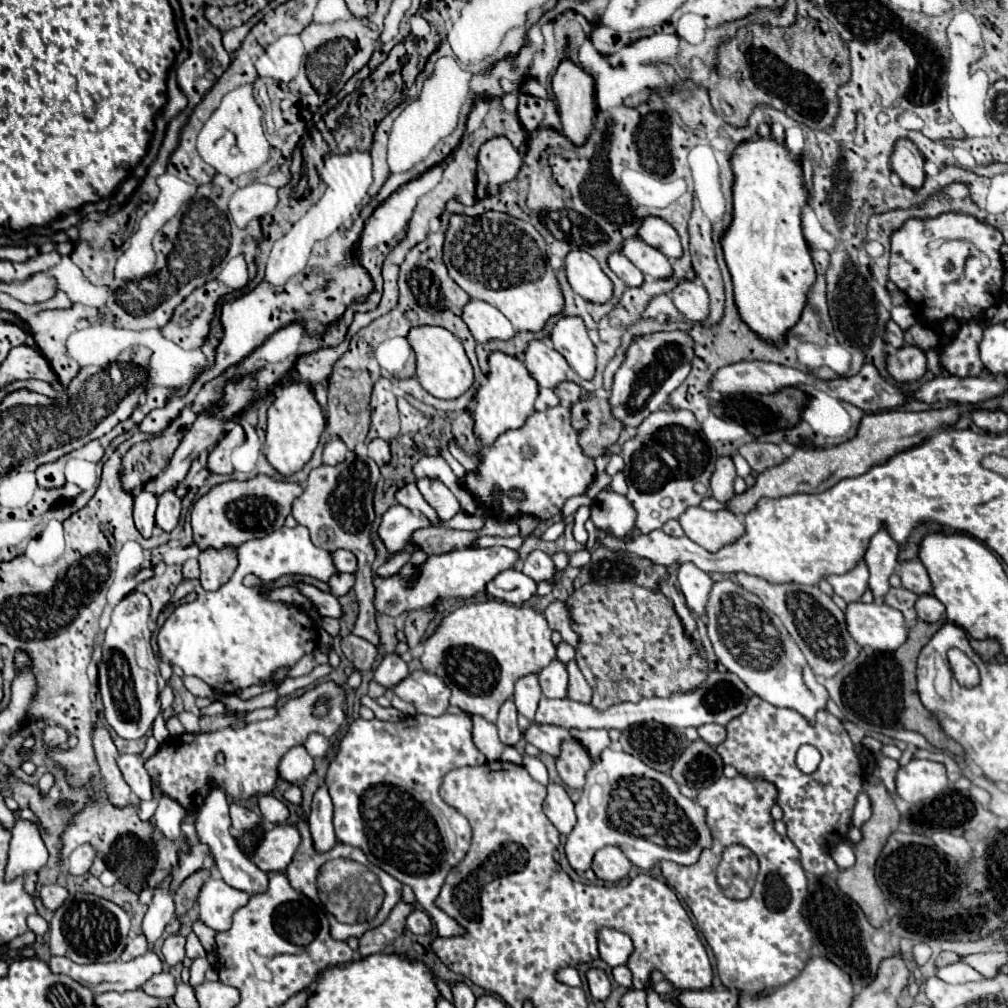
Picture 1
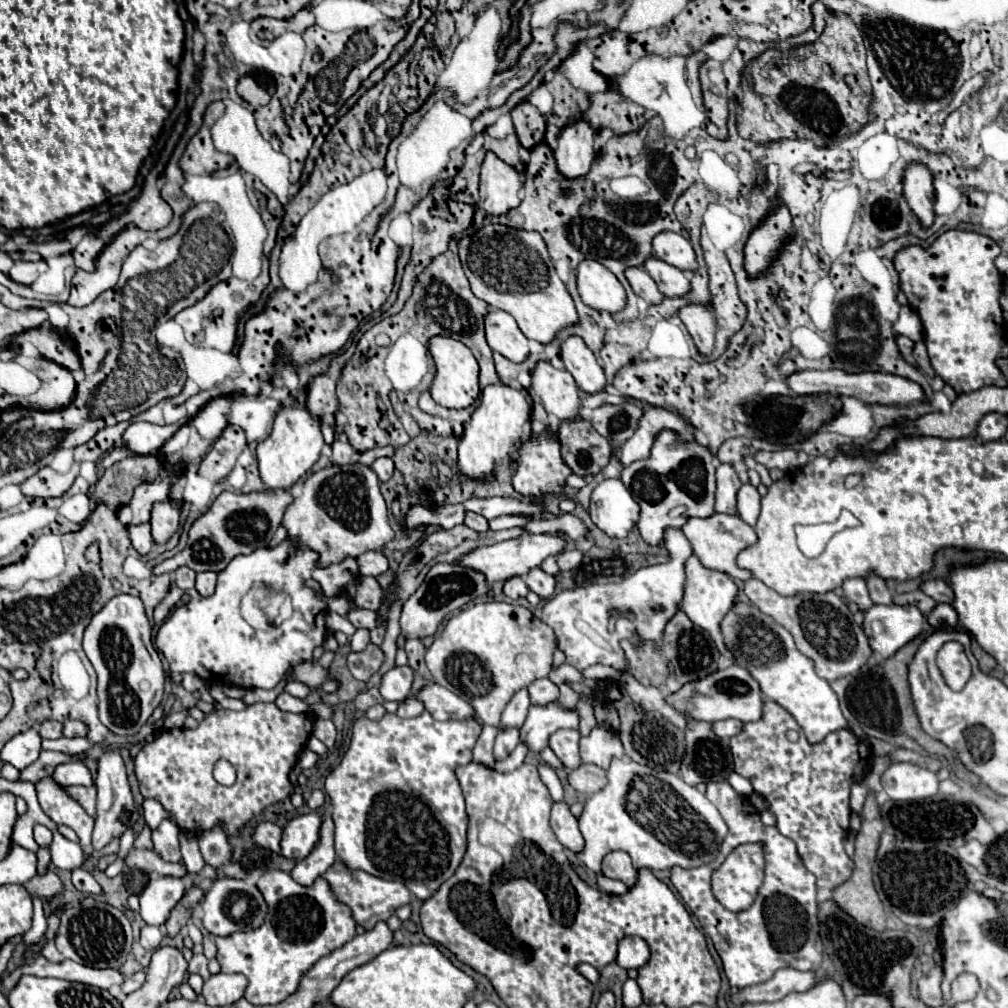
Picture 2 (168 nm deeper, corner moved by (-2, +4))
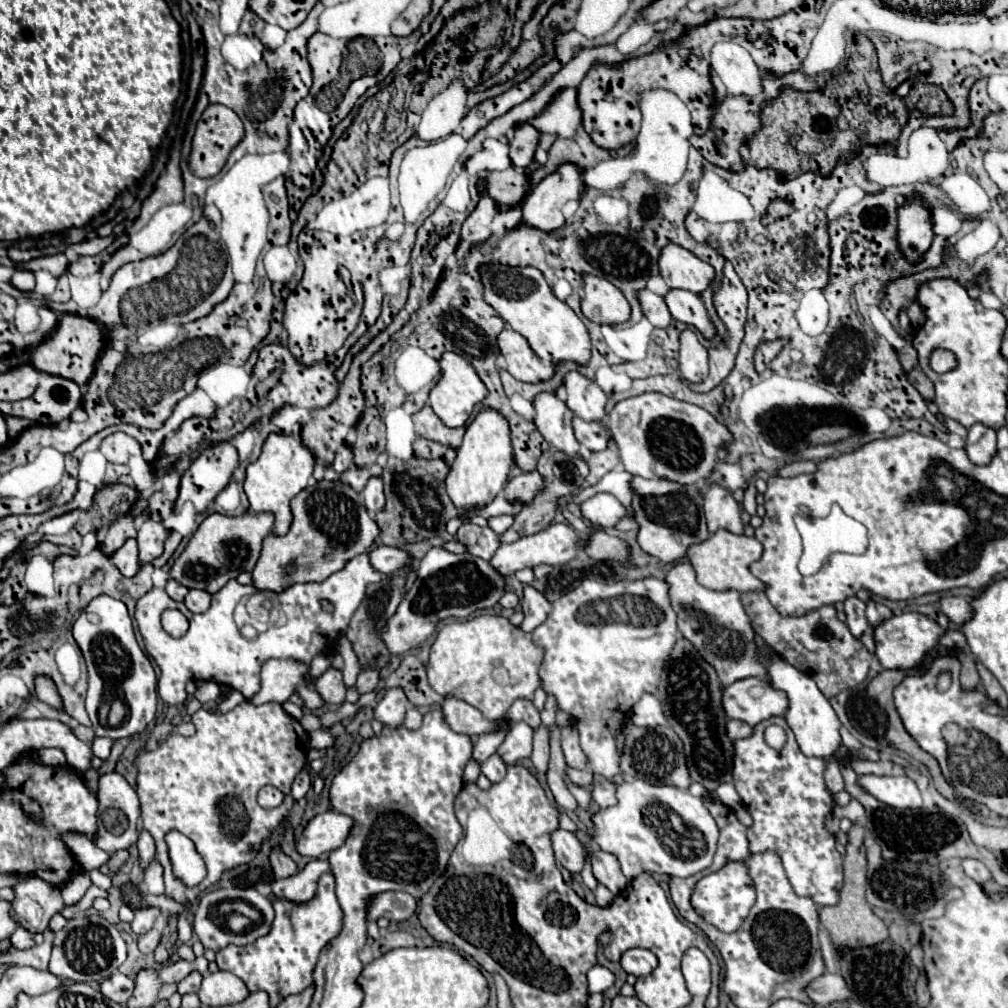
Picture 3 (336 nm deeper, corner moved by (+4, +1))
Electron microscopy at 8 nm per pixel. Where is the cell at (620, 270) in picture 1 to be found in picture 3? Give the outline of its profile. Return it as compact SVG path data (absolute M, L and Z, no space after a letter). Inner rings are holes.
M640 289L638 291L638 301L642 305L642 313L646 315L646 319L654 325L654 327L668 327L668 323L672 321L672 315L664 303L664 299L656 293L652 293L650 289Z

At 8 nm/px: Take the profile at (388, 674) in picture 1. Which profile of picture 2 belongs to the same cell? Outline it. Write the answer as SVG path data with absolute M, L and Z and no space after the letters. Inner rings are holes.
M394 666L382 678L382 684L380 684L382 698L386 702L402 702L402 700L406 700L410 696L412 680L414 680L414 672L412 672L410 666L402 666L402 668Z

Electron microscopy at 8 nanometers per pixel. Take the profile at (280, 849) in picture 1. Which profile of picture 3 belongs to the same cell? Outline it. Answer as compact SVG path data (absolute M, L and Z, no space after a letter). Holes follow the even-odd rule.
M332 809L320 813L308 821L296 841L296 851L306 857L324 857L332 849L340 847L352 829L352 819L338 815Z

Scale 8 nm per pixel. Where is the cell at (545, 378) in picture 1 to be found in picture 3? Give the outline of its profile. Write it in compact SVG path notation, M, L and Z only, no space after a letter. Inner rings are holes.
M552 391L538 393L534 397L534 409L536 409L536 427L542 433L542 437L556 449L562 449L568 455L578 453L578 441L574 437L572 429L572 409L556 397Z

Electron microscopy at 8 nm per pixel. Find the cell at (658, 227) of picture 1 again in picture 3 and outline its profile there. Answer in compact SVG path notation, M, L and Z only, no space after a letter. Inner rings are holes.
M666 245L658 259L660 275L670 289L688 289L692 293L702 293L714 279L714 269L700 261L694 253L680 245Z

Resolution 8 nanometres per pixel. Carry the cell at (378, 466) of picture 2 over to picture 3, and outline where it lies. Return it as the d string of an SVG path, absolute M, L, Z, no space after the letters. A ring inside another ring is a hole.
M370 477L364 491L362 491L362 497L364 497L364 505L368 507L370 513L376 513L380 509L384 509L384 493L382 493L382 477Z

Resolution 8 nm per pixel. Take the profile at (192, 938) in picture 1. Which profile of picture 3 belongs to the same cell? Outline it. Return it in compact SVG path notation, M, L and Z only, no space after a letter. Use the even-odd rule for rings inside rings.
M192 971L188 977L184 977L180 983L178 983L178 993L180 995L186 995L186 993L196 993L200 989L200 981L202 981L202 975L198 971Z

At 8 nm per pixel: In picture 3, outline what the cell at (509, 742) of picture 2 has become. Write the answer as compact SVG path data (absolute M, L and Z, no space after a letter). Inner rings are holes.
M498 753L490 755L490 757L482 763L482 773L484 773L492 783L500 781L500 779L506 775L506 765L504 765L504 761L500 759Z

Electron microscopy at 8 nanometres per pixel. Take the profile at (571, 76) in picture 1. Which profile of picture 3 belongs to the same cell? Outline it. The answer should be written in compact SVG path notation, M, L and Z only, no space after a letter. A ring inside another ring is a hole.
M562 163L552 175L544 177L532 191L530 195L524 199L522 205L522 223L532 225L536 229L542 231L554 231L556 227L564 225L564 213L562 207L568 201L576 201L580 199L580 193L584 191L584 179L582 179L582 171L578 165L574 163Z

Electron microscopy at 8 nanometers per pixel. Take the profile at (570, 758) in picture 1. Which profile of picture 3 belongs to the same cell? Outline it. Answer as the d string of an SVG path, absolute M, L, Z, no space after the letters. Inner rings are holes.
M600 779L592 783L592 799L600 805L600 807L610 807L612 803L616 803L616 795L614 795L614 783L608 779Z

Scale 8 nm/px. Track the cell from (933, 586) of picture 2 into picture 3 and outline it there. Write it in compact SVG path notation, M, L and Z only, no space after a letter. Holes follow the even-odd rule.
M940 597L938 607L956 625L962 625L964 621L968 621L972 617L970 601L966 597Z

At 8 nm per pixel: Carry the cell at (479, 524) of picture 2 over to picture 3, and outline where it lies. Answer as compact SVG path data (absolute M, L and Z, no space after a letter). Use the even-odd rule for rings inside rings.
M462 523L456 533L456 539L468 547L468 553L482 557L486 561L500 545L498 535L490 527L478 527L474 523Z

